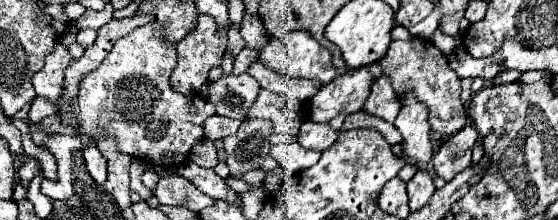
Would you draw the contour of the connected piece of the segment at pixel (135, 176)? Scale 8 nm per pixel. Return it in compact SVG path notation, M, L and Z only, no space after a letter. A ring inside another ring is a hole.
M133 160L129 168L130 188L133 189L133 191L137 191L137 193L141 195L141 199L143 199L143 201L147 201L147 199L153 195L153 191L151 191L151 189L147 189L147 187L141 183L141 175L143 173L143 165Z

